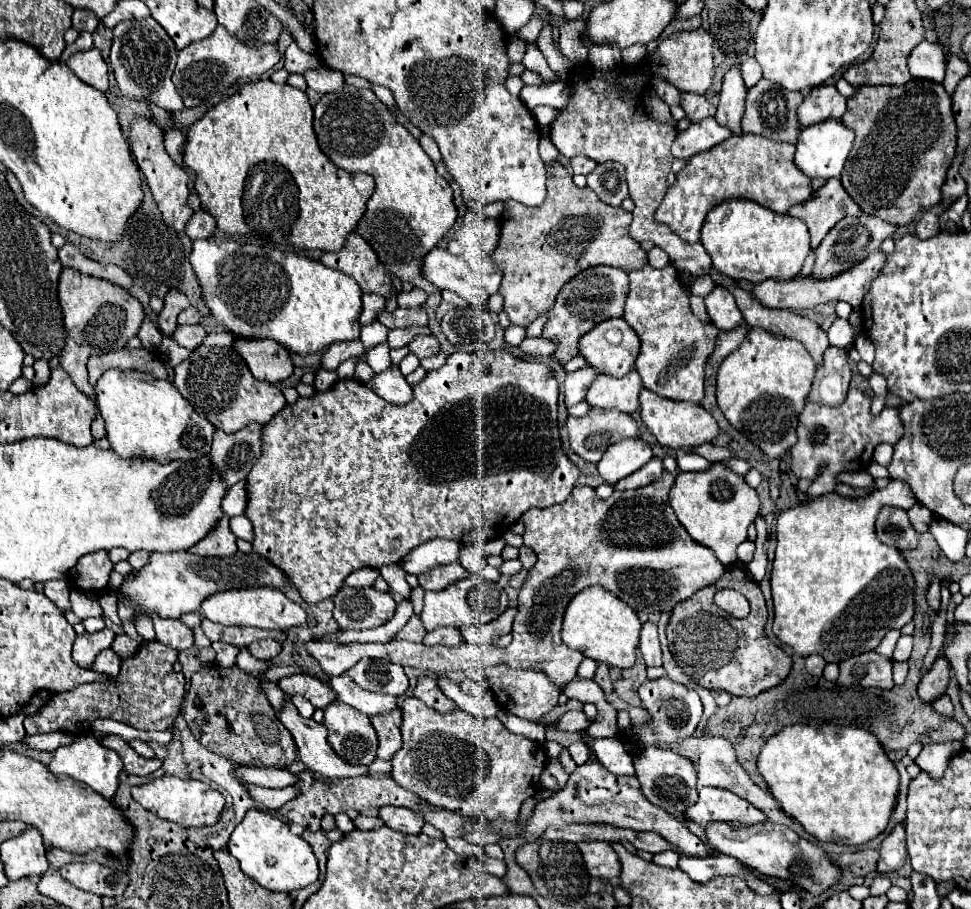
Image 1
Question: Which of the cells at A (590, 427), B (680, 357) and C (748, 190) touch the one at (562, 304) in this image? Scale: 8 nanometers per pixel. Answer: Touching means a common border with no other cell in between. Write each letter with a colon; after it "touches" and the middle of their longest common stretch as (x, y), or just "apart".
A: apart
B: touches (627, 294)
C: apart

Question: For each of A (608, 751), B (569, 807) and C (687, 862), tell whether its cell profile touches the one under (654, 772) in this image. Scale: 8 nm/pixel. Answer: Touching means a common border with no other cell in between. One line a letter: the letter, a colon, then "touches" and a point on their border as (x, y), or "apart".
A: touches (633, 765)
B: touches (654, 803)
C: apart

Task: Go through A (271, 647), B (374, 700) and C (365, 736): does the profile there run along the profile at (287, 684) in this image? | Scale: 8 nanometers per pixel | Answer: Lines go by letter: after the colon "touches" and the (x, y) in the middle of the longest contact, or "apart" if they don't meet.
A: apart
B: touches (334, 690)
C: touches (330, 703)

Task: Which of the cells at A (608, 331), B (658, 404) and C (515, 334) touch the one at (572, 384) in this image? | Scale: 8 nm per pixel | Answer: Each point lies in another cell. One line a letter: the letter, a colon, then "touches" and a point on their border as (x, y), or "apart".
A: touches (593, 367)
B: apart
C: apart

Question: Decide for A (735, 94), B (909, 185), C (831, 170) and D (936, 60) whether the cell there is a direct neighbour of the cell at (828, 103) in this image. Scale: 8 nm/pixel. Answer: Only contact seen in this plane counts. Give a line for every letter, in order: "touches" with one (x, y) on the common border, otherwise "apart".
A: apart
B: touches (845, 110)
C: touches (820, 121)
D: apart

